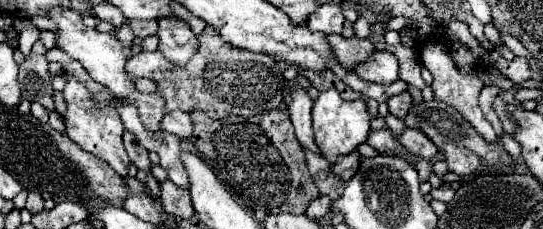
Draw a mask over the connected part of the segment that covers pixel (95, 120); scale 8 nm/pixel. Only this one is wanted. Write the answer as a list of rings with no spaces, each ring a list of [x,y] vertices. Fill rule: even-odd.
[[[69,76],[69,82],[63,90],[63,98],[65,98],[65,104],[67,104],[67,110],[63,114],[63,120],[65,120],[65,126],[67,126],[67,136],[75,144],[79,144],[85,152],[91,152],[93,156],[105,160],[119,176],[127,178],[131,160],[129,160],[127,150],[123,146],[125,126],[121,122],[121,116],[119,116],[117,108],[111,108],[107,104],[97,104],[93,100],[93,96],[89,94],[89,90],[83,84],[79,84],[73,76]]]

